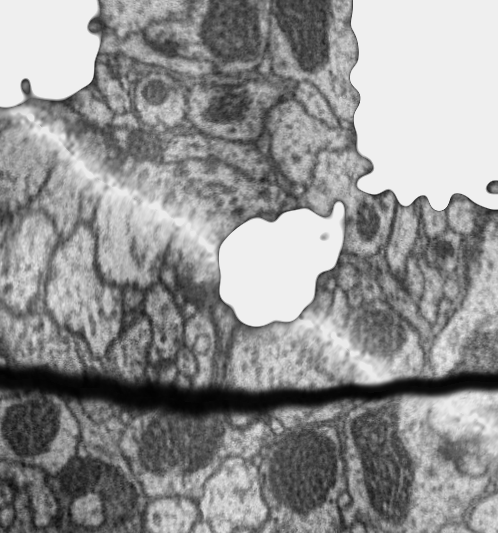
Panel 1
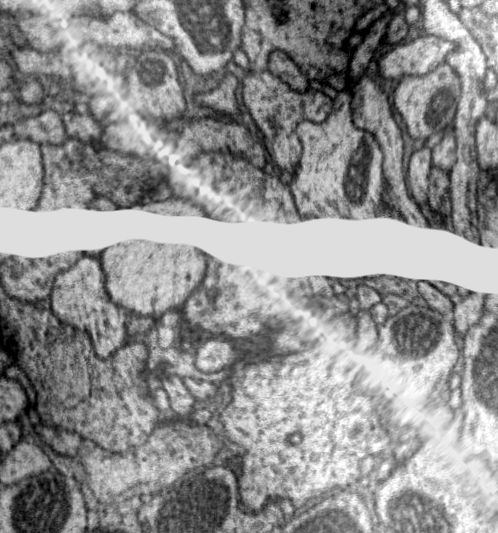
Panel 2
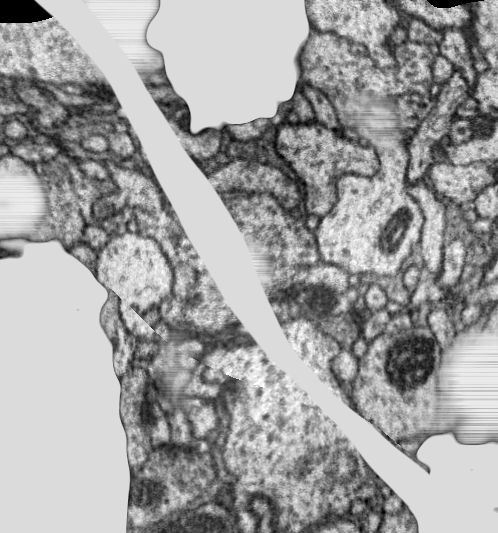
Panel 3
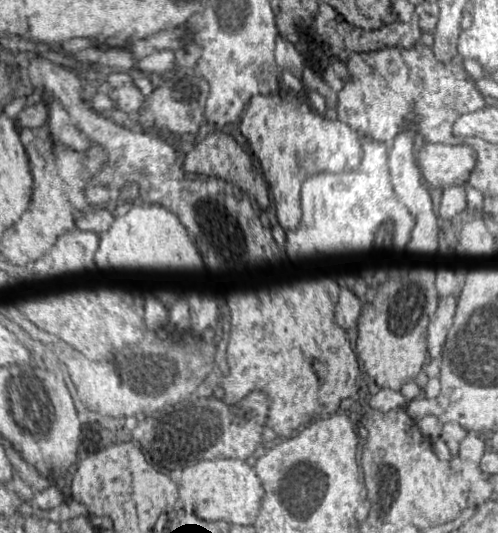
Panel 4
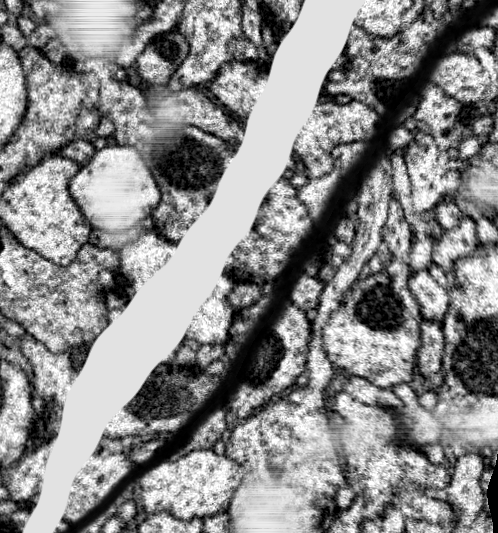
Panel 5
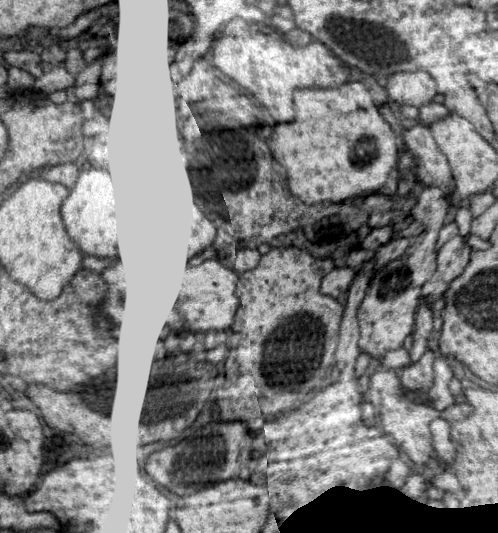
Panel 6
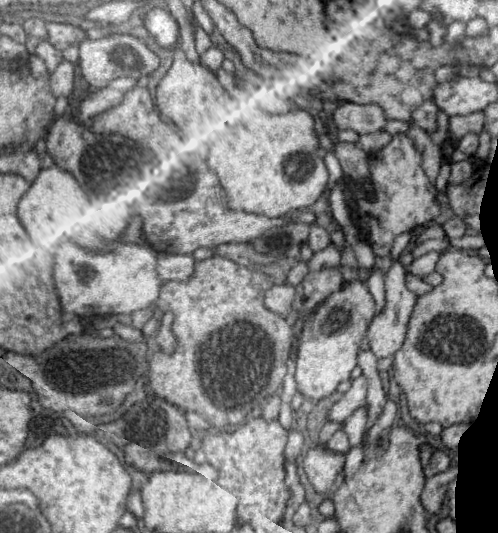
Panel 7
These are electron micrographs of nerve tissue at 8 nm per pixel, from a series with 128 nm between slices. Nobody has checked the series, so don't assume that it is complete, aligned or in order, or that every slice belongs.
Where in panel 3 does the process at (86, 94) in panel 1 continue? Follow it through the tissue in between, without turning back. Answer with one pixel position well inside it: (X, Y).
(98, 144)

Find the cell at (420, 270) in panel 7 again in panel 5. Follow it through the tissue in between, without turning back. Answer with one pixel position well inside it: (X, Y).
(461, 241)

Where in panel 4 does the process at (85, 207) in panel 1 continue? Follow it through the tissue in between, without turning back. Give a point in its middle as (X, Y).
(98, 222)

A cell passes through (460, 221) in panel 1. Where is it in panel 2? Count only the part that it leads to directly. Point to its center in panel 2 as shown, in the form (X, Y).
(445, 155)

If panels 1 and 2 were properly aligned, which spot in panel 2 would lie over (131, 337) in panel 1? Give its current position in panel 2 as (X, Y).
(133, 349)

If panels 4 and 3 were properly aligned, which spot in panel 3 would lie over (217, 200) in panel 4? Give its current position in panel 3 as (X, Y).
(241, 206)

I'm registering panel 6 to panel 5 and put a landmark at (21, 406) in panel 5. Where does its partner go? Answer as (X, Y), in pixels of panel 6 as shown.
(33, 442)

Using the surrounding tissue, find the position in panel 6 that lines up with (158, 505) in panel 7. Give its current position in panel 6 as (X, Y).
(191, 516)

